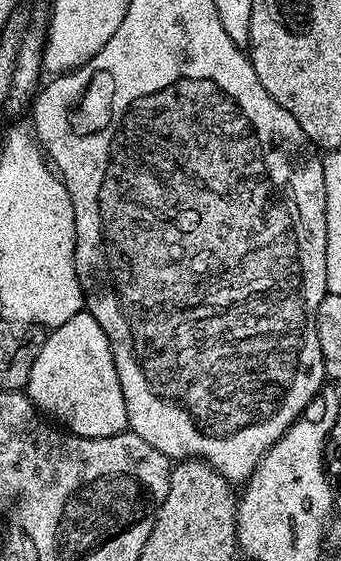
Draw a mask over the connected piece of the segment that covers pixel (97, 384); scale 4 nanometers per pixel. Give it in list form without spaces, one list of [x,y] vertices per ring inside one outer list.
[[[87,312],[71,316],[67,324],[54,326],[46,333],[43,348],[39,348],[35,364],[31,364],[27,393],[46,419],[81,438],[124,434],[129,425],[111,344],[103,328],[99,328],[99,320]]]

